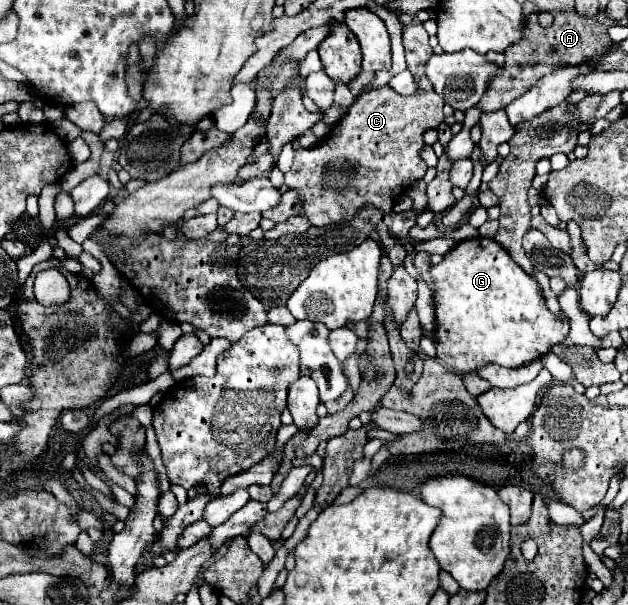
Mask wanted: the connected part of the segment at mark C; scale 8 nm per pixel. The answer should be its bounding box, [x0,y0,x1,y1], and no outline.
[286,22,444,226]

